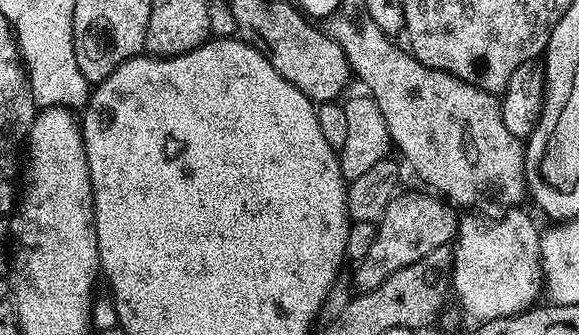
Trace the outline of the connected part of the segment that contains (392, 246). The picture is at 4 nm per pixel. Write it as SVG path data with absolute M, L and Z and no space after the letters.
M399 193L384 212L382 219L376 223L378 231L376 240L372 240L372 248L368 248L368 256L360 260L354 267L352 273L352 286L357 293L367 294L392 272L400 272L400 268L408 268L408 264L416 264L416 260L424 260L436 248L450 246L453 243L460 221L453 205L447 204L441 197L423 198L420 194Z

